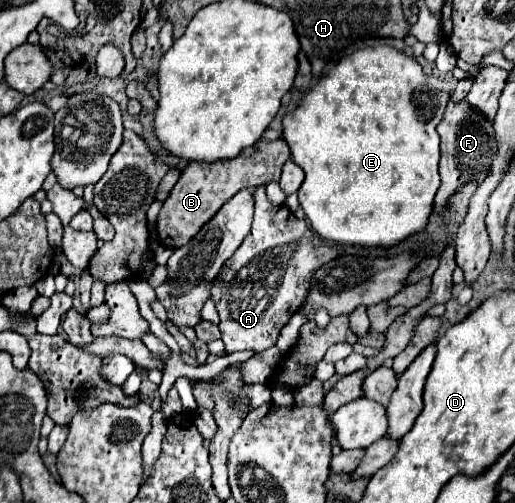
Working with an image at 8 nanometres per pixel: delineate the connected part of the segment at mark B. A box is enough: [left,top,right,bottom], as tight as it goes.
[157,139,291,249]

